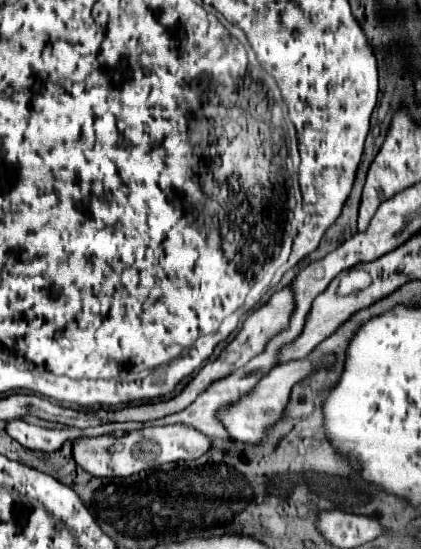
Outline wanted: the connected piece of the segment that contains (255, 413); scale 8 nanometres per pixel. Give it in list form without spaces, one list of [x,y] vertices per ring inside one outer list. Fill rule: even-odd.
[[[301,359],[301,361],[291,361],[285,365],[277,365],[273,367],[255,387],[253,393],[247,393],[245,397],[241,397],[241,401],[235,401],[235,405],[225,405],[225,409],[217,411],[217,419],[221,421],[221,425],[225,425],[225,431],[229,433],[229,437],[233,441],[243,441],[243,443],[257,443],[261,441],[263,433],[267,427],[271,427],[279,415],[283,413],[287,401],[289,401],[289,393],[291,387],[305,379],[305,375],[309,375],[313,365],[309,359]]]

